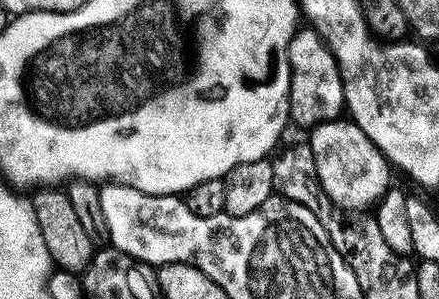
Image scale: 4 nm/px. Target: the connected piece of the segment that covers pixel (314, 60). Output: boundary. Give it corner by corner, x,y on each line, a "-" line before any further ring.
313,27
299,28
290,50
290,121
293,124
313,127
325,121
337,121
346,109
344,83
338,60
326,41

